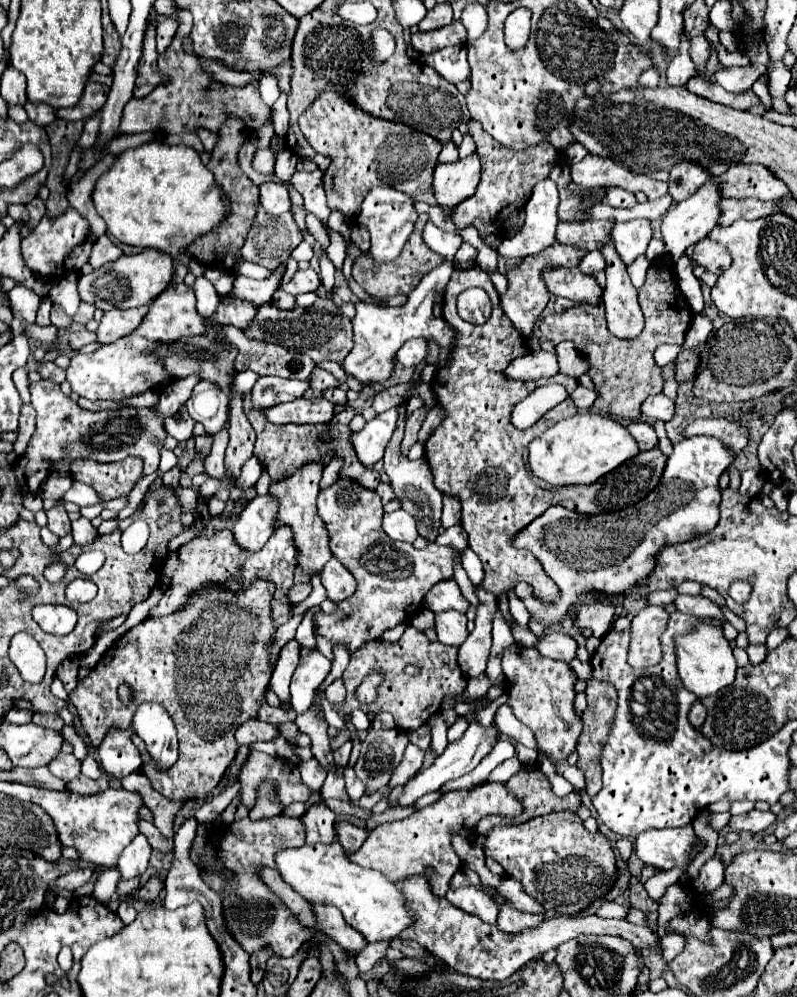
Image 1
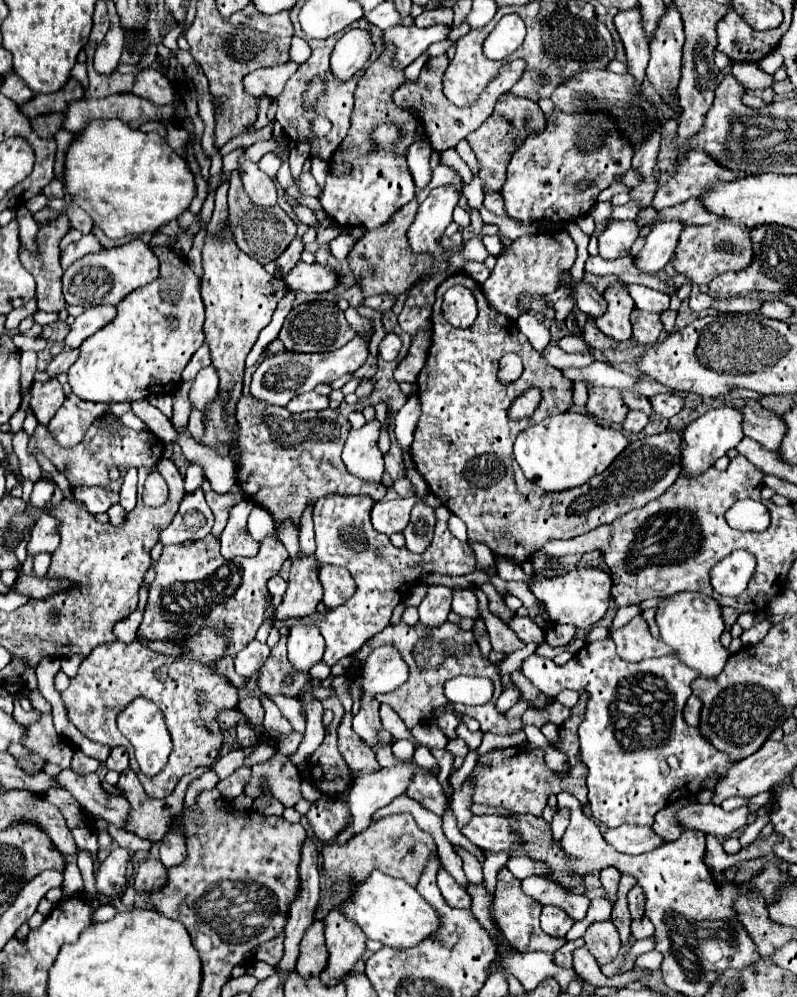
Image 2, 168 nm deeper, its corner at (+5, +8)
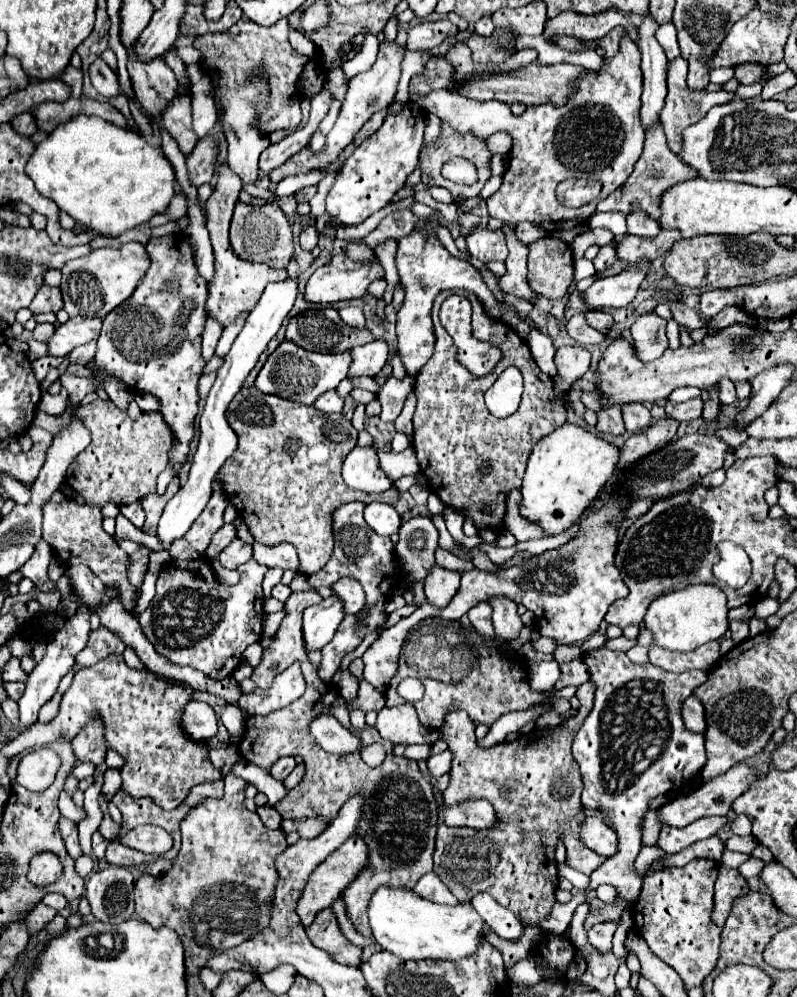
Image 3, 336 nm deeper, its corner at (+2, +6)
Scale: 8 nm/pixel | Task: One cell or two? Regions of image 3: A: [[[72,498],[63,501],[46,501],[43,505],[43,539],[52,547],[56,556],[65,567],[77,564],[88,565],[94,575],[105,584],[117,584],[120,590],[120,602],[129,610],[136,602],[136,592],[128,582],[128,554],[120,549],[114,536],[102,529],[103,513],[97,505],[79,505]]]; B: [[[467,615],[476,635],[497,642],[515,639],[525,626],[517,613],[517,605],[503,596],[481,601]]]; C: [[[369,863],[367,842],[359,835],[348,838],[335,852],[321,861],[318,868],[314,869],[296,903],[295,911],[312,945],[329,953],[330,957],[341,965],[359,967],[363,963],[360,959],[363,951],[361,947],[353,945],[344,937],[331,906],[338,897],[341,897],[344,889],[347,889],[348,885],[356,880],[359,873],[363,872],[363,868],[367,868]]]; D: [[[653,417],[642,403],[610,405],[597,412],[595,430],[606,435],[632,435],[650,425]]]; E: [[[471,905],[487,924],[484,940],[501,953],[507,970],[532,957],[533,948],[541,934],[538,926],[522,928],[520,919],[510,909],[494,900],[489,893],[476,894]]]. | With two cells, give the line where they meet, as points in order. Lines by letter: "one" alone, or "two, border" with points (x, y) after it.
A: one
B: two, border (487, 600), (491, 607), (492, 627), (495, 634), (501, 640)
C: two, border (330, 908), (322, 908), (315, 915), (313, 921), (304, 929)
D: two, border (621, 406), (620, 413), (626, 434)
E: two, border (487, 927), (491, 928), (505, 940), (520, 938), (524, 928)

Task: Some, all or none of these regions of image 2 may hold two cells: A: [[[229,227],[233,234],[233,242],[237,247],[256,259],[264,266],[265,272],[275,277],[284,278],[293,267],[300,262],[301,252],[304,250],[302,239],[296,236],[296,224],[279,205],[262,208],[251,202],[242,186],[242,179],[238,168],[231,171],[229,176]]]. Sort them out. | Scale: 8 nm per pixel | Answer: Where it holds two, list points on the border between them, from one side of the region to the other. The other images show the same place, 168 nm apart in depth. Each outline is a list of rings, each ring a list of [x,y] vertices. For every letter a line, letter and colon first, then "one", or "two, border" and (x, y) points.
A: two, border (296, 236), (275, 259), (270, 260), (264, 266)

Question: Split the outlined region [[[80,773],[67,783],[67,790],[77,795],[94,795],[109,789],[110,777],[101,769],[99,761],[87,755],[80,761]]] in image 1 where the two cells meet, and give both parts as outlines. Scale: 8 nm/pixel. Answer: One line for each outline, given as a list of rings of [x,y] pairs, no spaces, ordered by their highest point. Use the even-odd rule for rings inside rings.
[[[87,755],[80,761],[80,773],[92,779],[99,779],[100,777],[108,777],[107,774],[101,769],[99,761],[94,759],[91,755]]]
[[[78,774],[77,777],[67,783],[67,790],[77,795],[94,795],[109,789],[110,777],[92,779],[86,775]]]

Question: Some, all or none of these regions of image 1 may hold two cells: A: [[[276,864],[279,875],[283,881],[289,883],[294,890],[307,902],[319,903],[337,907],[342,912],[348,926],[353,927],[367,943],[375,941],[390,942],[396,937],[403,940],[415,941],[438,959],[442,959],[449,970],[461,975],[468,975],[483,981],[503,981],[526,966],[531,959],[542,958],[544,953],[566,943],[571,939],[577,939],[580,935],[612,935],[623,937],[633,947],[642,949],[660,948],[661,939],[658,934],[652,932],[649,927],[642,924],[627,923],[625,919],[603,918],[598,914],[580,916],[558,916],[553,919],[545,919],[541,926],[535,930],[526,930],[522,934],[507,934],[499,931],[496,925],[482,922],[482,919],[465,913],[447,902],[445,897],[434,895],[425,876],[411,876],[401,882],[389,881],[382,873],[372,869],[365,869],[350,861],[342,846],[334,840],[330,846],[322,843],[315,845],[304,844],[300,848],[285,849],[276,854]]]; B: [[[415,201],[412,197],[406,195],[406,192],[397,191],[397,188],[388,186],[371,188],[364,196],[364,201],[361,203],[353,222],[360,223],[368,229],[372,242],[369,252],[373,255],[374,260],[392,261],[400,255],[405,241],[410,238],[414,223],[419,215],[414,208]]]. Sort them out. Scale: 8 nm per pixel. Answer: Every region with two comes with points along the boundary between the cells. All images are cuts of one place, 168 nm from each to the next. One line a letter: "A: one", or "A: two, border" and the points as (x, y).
A: two, border (395, 883), (414, 912), (414, 922), (399, 936)
B: one

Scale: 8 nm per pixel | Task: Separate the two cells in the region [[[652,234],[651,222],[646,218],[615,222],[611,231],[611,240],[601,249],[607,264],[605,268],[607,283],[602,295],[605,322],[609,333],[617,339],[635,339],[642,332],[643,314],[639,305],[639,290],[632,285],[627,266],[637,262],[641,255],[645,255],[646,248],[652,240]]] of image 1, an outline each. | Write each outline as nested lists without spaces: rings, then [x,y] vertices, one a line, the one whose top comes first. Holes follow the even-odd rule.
[[[646,218],[615,222],[611,231],[611,240],[619,259],[626,266],[637,262],[645,255],[646,248],[652,240],[651,222]]]
[[[608,244],[601,249],[602,256],[606,260],[605,275],[607,278],[606,286],[603,290],[603,305],[605,309],[605,322],[609,333],[617,339],[635,339],[643,328],[643,314],[639,305],[639,290],[632,285],[632,280],[628,276],[627,266],[614,249],[614,244]]]

